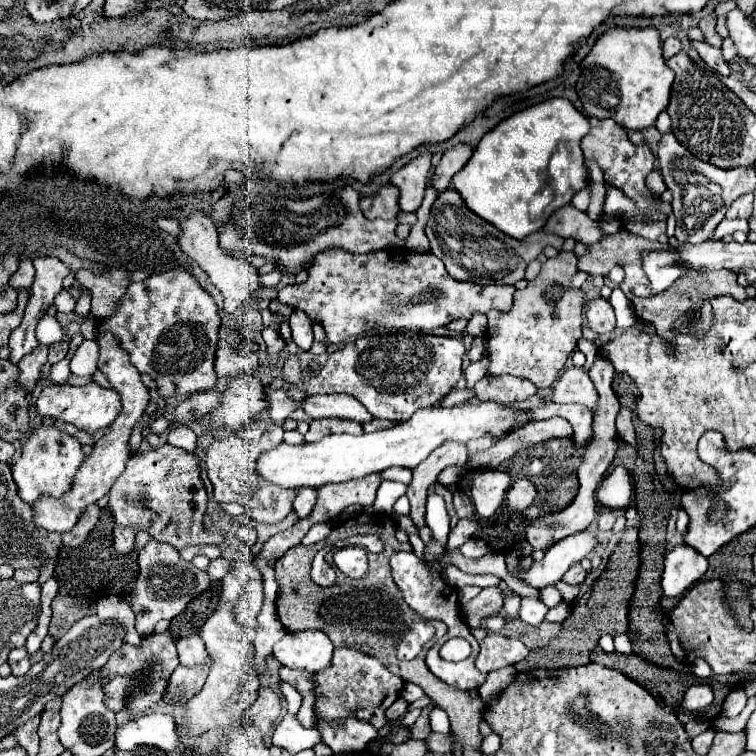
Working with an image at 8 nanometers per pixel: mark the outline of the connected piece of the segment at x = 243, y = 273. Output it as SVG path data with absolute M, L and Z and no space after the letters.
M201 212L189 216L187 220L181 222L181 236L179 246L181 250L193 258L209 276L209 280L213 282L213 286L217 286L225 298L225 312L235 312L243 302L247 302L251 296L257 294L257 290L261 288L261 280L259 280L259 272L245 260L245 258L237 258L227 254L225 250L221 250L219 240L217 240L217 230L215 224Z

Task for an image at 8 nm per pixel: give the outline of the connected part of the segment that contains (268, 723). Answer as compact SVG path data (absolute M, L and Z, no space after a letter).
M261 688L257 702L249 710L249 716L247 716L249 722L261 734L267 734L273 730L273 724L277 722L279 716L281 716L281 702L279 702L277 694L269 688Z

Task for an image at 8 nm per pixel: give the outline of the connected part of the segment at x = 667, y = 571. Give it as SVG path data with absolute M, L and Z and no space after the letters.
M687 544L675 546L665 556L665 568L661 576L663 596L679 598L693 584L697 584L705 572L707 572L705 556L701 556L697 550L689 548Z

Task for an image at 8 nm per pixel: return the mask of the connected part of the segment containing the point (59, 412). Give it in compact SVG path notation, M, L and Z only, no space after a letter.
M95 382L85 386L71 386L71 384L51 384L43 388L37 400L37 412L41 416L53 416L61 422L69 422L79 430L93 434L99 428L107 428L119 414L121 414L121 396L113 388L101 388Z

